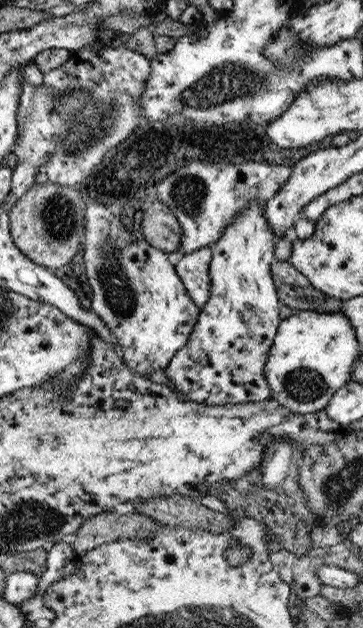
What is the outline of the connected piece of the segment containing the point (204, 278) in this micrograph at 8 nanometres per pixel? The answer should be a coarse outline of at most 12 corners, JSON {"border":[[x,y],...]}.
{"border":[[212,250],[176,259],[175,270],[200,309],[208,302]]}

